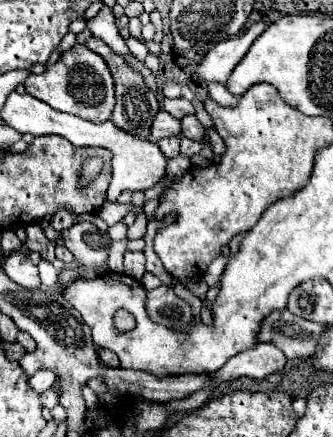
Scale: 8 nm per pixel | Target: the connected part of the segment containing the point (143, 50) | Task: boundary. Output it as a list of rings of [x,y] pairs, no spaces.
[[[127,38],[127,46],[129,46],[129,50],[135,54],[135,58],[137,60],[145,60],[145,56],[147,56],[147,46],[139,40],[139,38]]]

